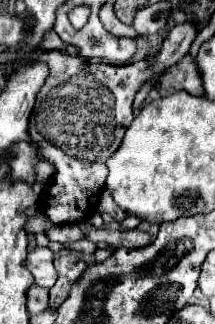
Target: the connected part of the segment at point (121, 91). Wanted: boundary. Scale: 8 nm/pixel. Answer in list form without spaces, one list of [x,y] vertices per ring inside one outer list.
[[[182,23],[176,25],[170,35],[164,39],[162,49],[158,57],[148,63],[148,61],[136,61],[136,63],[126,63],[126,65],[108,65],[108,63],[90,63],[82,61],[80,57],[70,57],[66,49],[56,49],[56,51],[44,51],[34,57],[34,61],[46,63],[50,69],[50,75],[36,95],[36,105],[32,109],[30,117],[30,137],[32,143],[38,147],[38,155],[44,161],[50,161],[54,165],[54,175],[50,185],[44,191],[44,213],[48,213],[50,221],[54,225],[74,225],[74,223],[84,223],[88,221],[90,213],[94,213],[98,205],[100,191],[106,185],[106,161],[116,153],[120,147],[120,141],[130,127],[134,115],[132,115],[132,101],[136,91],[144,81],[148,81],[154,75],[160,75],[168,65],[176,65],[190,49],[192,41],[196,39],[198,29],[194,23]]]

